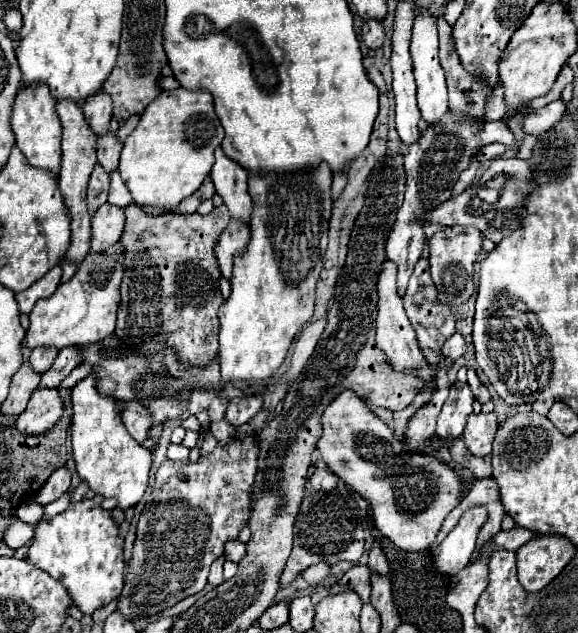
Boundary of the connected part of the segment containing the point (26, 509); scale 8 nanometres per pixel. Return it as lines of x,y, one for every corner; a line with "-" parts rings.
30,498
16,510
16,516
26,524
36,524
44,516
44,508
34,498

